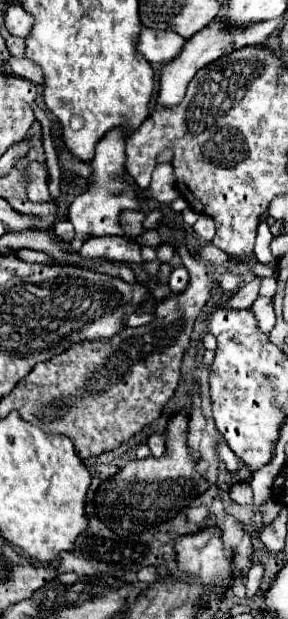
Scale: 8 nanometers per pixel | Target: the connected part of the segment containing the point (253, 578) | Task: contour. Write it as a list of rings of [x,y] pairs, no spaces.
[[[256,564],[256,566],[250,568],[250,572],[246,576],[246,596],[254,596],[258,592],[262,576],[264,576],[264,568],[260,564]]]

